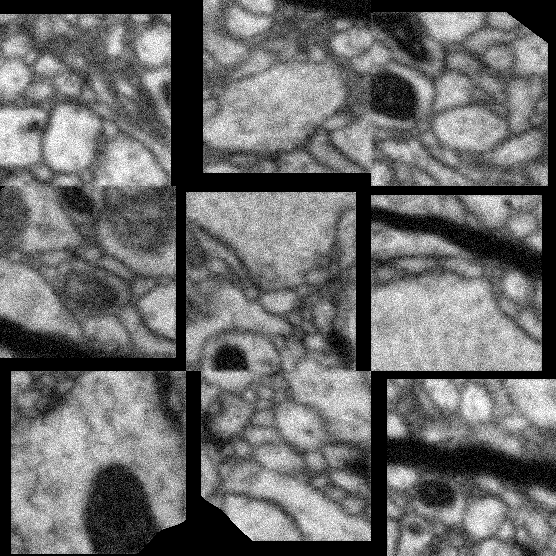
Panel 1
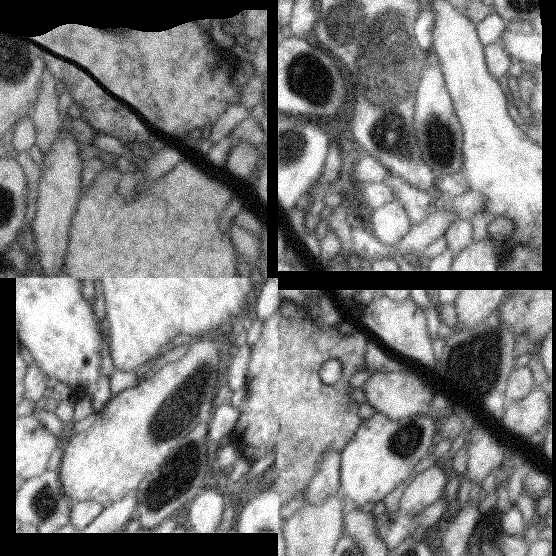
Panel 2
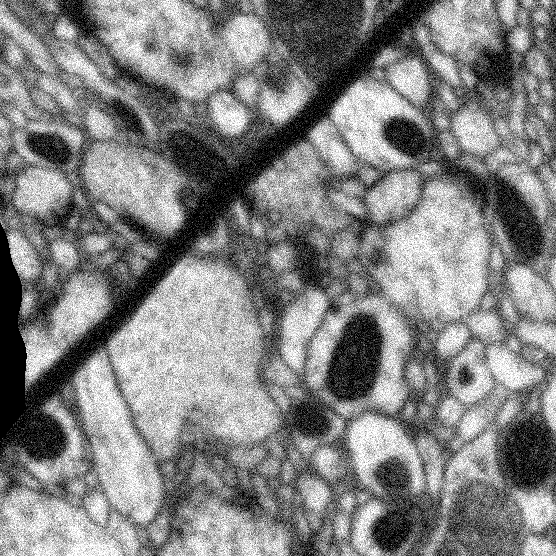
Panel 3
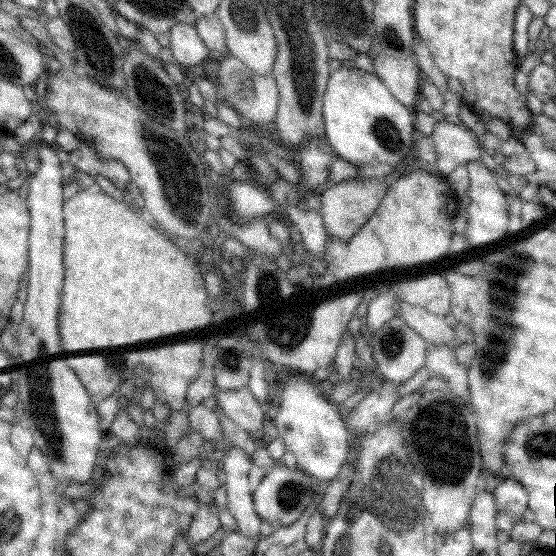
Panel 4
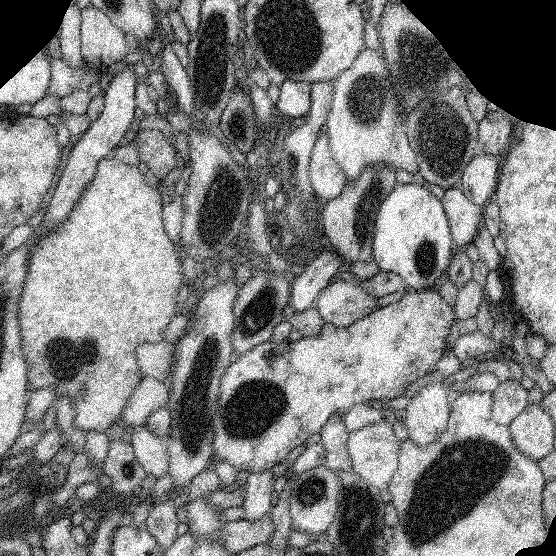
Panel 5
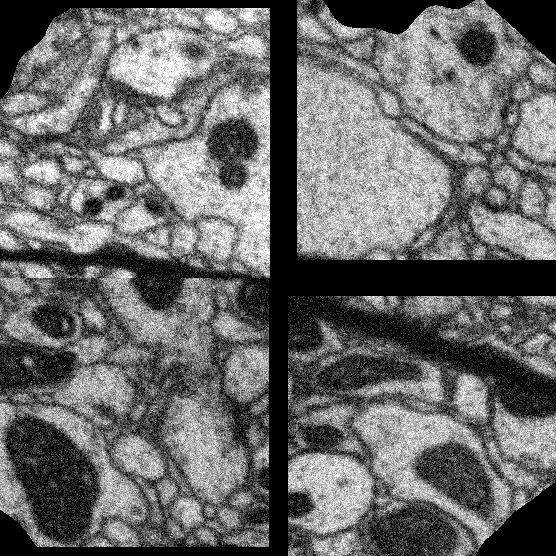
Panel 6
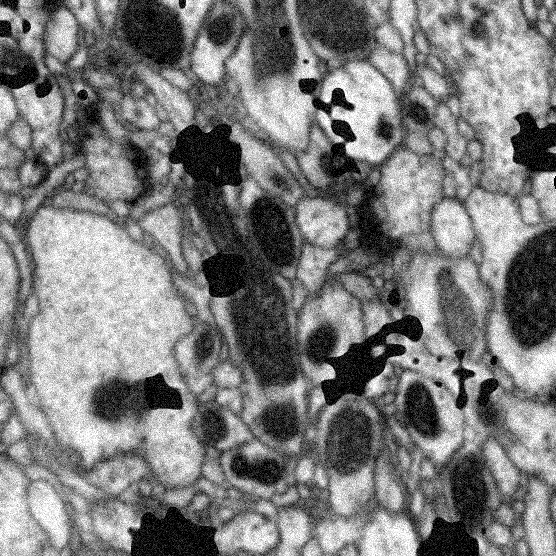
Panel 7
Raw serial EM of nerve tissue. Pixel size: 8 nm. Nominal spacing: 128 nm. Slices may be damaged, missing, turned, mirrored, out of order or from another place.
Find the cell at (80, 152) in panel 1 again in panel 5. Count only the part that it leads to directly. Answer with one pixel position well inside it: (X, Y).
(341, 304)

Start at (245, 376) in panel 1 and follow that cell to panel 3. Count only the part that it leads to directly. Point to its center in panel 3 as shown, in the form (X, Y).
(46, 195)

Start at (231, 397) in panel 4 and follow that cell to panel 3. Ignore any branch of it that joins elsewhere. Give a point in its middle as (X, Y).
(327, 463)

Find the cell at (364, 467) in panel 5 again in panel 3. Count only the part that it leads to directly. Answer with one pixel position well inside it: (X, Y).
(487, 327)

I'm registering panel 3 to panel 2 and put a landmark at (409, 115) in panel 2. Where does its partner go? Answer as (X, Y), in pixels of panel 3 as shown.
(507, 472)

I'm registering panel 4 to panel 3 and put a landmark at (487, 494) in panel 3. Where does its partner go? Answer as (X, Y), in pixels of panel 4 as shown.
(403, 463)

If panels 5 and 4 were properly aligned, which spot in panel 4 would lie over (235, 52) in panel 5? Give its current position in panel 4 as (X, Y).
(118, 39)

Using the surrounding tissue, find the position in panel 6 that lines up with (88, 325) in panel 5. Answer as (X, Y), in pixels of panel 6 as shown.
(253, 185)

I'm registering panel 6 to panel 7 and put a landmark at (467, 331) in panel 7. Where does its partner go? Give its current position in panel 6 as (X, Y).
(72, 398)

